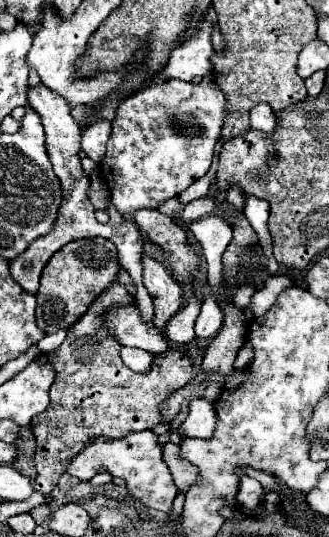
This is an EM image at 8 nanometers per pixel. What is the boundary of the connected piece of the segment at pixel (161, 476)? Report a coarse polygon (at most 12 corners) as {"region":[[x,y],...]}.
{"region":[[151,430],[95,440],[67,472],[107,468],[131,496],[167,512],[175,484]]}

